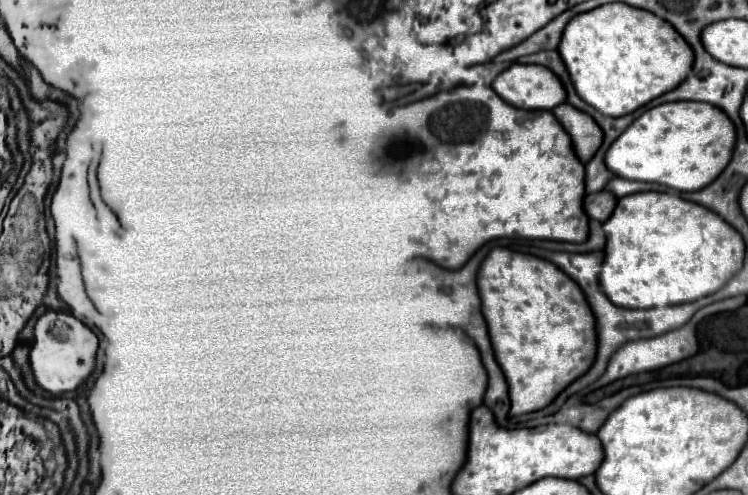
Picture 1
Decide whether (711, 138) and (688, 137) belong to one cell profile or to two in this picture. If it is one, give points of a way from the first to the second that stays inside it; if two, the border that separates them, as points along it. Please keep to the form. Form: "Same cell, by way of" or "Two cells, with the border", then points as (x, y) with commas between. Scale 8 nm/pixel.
Same cell, by way of (700, 137)

